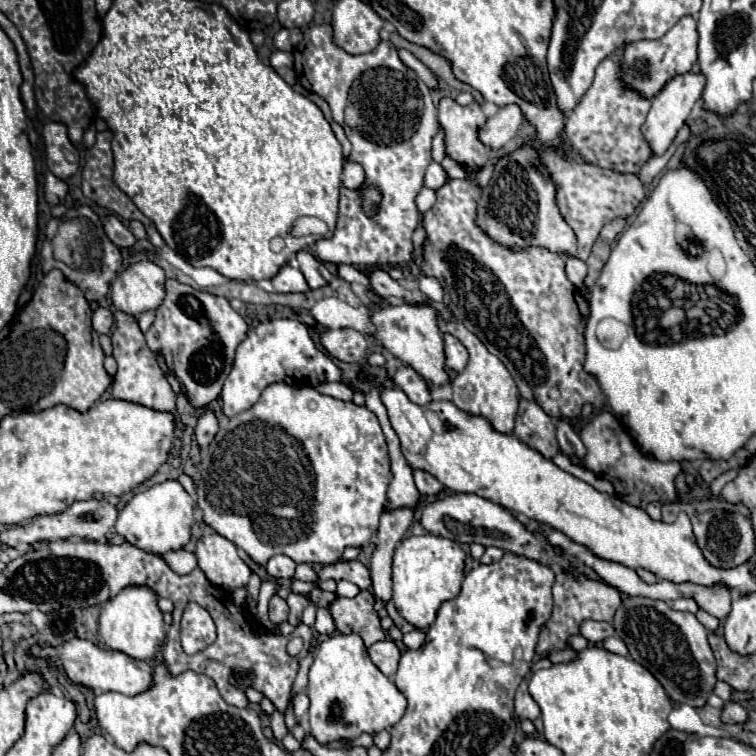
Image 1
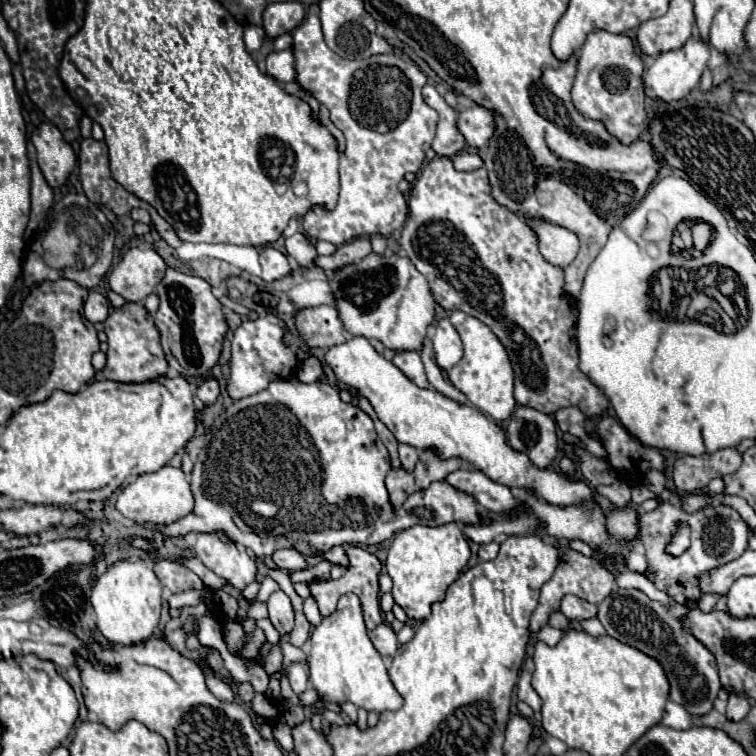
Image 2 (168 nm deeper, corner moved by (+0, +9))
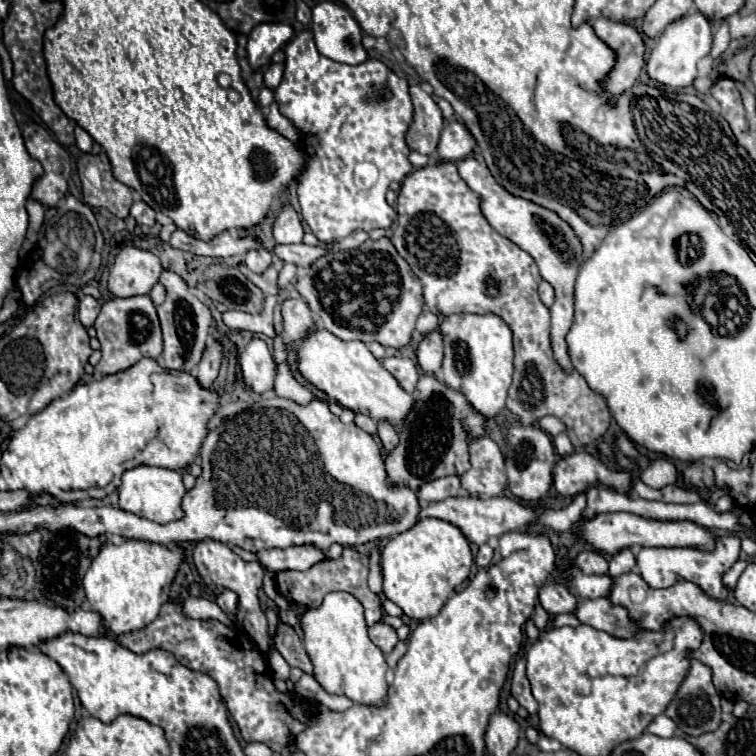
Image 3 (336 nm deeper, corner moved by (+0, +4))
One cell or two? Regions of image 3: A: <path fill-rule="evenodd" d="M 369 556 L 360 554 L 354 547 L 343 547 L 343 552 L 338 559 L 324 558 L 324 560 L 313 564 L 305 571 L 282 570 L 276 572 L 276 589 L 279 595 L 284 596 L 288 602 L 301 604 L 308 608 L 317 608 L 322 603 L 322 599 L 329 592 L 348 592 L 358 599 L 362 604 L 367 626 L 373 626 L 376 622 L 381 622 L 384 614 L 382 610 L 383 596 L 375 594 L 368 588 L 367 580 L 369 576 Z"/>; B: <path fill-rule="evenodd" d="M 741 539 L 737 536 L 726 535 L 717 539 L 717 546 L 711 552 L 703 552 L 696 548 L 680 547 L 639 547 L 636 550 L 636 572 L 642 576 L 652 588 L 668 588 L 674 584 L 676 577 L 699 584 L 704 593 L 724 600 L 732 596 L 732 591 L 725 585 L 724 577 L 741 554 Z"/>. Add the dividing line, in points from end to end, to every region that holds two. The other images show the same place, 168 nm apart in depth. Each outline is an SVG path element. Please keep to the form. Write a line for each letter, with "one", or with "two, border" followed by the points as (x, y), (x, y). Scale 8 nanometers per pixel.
A: one
B: one

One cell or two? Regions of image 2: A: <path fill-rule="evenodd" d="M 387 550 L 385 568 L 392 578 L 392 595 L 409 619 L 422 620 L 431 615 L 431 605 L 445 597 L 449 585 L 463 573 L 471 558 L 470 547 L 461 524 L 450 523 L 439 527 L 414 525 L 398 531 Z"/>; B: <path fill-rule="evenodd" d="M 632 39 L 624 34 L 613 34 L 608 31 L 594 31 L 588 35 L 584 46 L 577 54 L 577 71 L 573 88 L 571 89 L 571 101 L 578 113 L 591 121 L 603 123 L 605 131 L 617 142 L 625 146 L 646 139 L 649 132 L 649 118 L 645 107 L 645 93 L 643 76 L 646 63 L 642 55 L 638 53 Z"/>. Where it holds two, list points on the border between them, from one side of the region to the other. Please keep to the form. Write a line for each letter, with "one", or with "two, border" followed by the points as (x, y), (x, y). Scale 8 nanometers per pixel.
A: one
B: one

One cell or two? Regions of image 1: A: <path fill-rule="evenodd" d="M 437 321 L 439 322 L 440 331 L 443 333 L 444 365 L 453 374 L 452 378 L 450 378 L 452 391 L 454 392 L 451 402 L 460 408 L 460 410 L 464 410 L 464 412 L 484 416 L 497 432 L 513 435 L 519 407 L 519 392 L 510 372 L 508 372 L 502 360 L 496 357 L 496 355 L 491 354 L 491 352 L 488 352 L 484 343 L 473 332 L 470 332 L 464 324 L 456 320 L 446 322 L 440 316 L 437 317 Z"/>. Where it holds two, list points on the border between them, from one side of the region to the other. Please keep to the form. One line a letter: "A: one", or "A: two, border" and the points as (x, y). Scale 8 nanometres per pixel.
A: two, border (443, 333), (451, 333), (463, 345), (468, 355), (466, 365), (459, 372), (453, 374)

